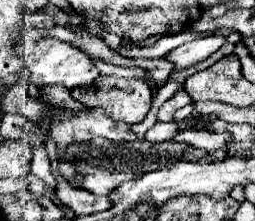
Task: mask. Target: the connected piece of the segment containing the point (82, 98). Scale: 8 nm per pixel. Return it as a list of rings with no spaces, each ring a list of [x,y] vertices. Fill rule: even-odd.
[[[98,77],[90,87],[76,87],[70,93],[84,107],[98,107],[128,125],[140,123],[152,105],[152,89],[144,79]]]

